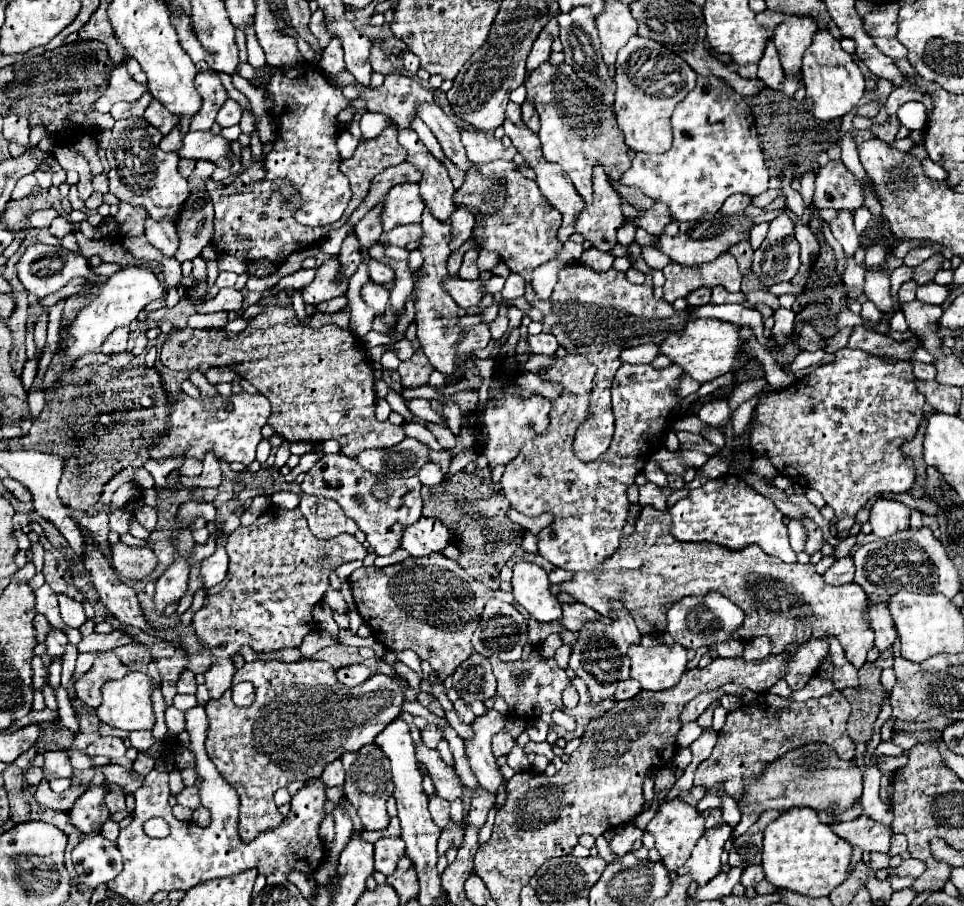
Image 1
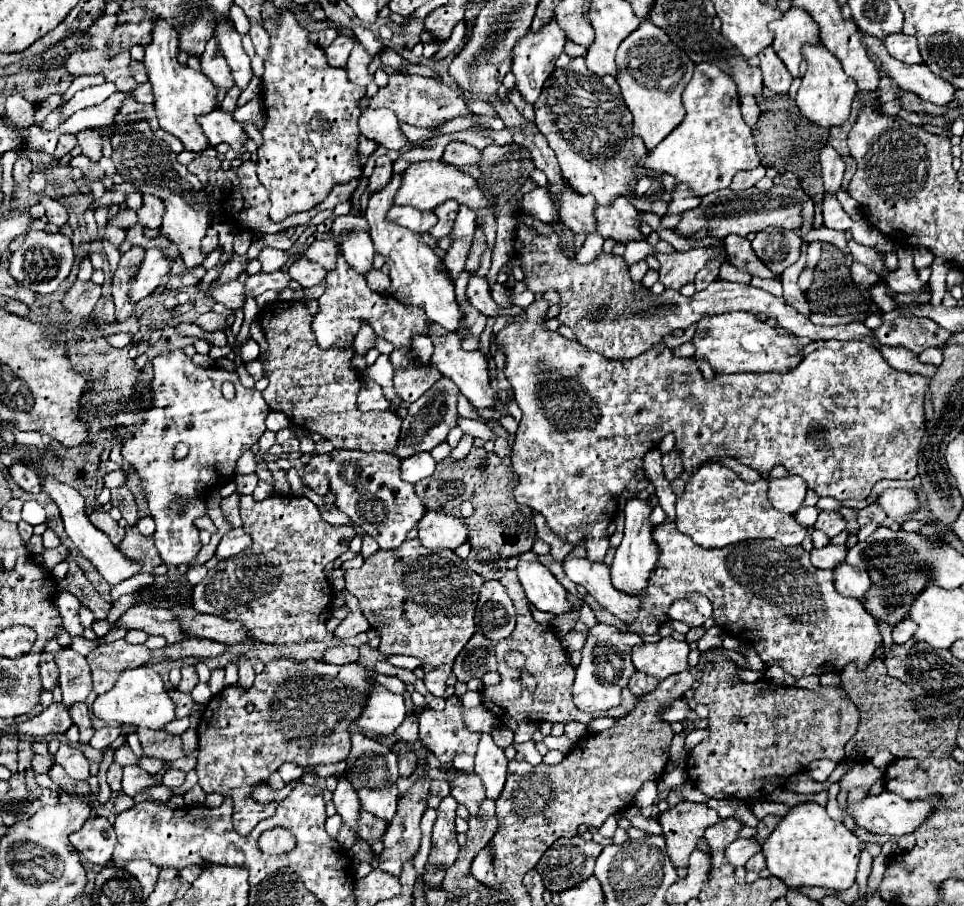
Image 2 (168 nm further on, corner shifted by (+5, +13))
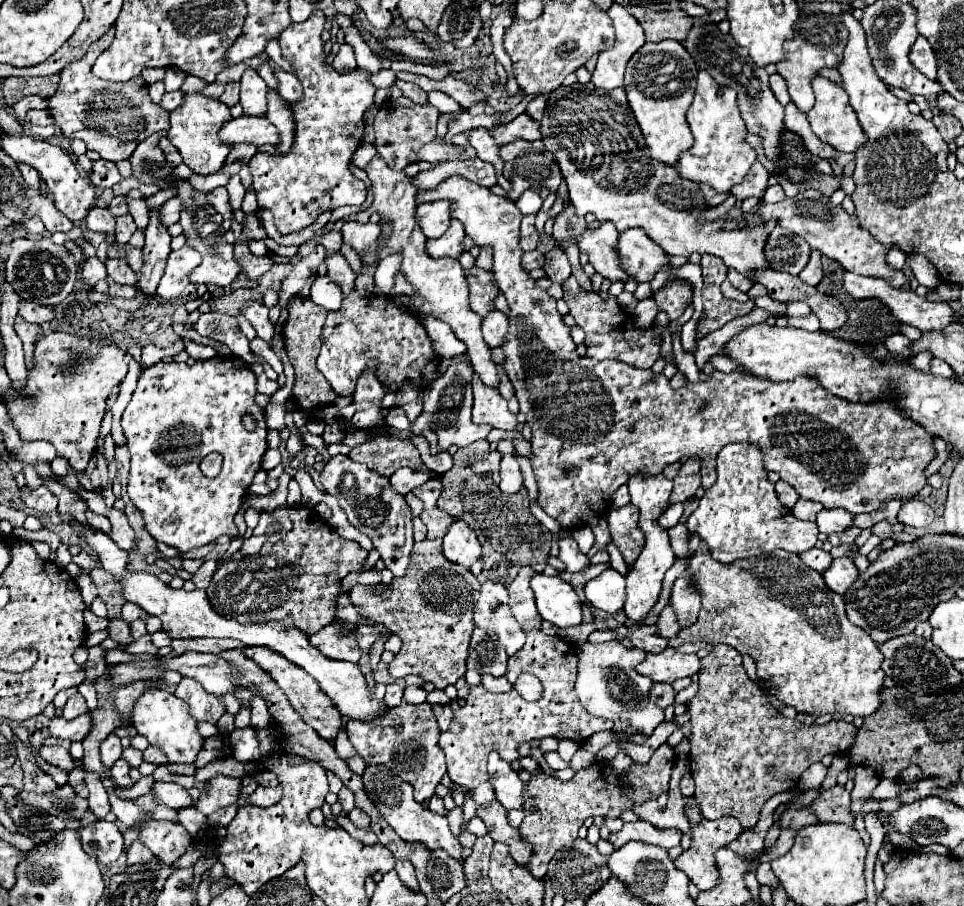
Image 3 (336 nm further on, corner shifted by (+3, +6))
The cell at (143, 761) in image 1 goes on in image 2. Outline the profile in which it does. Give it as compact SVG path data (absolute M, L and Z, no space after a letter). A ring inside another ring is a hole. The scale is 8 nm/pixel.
M139 729L137 735L141 741L143 757L163 759L165 763L185 757L180 735L167 735L163 731L153 729Z

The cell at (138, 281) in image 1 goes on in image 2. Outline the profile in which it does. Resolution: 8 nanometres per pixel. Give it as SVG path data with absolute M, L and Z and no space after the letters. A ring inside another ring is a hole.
M159 249L145 251L137 277L129 281L129 303L139 303L143 297L147 297L153 289L161 285L161 277L171 271L169 261L171 259L163 255Z

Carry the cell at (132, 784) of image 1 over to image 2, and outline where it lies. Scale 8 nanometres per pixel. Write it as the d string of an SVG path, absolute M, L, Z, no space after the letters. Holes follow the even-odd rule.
M125 765L123 767L123 793L127 795L137 795L137 791L145 789L145 787L153 787L155 781L153 777L143 771L139 765Z

